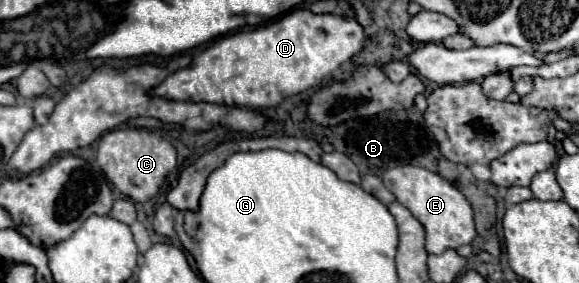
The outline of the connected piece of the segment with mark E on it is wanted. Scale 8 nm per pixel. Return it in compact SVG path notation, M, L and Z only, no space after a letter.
M401 165L387 169L383 173L385 187L391 189L391 193L397 197L397 201L411 211L411 215L425 227L425 249L427 253L443 253L445 249L457 249L461 245L469 245L475 237L475 221L473 221L473 209L469 201L463 197L463 193L451 185L441 175L415 167L415 165Z

